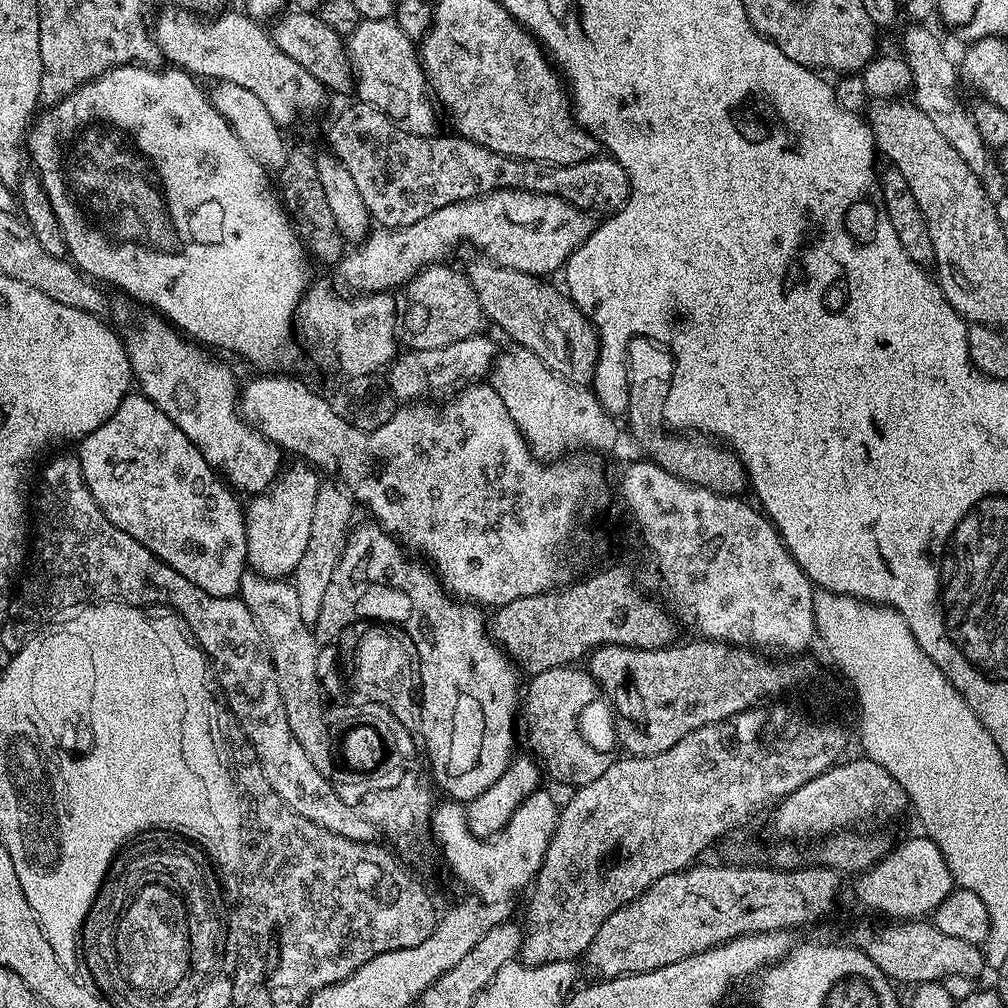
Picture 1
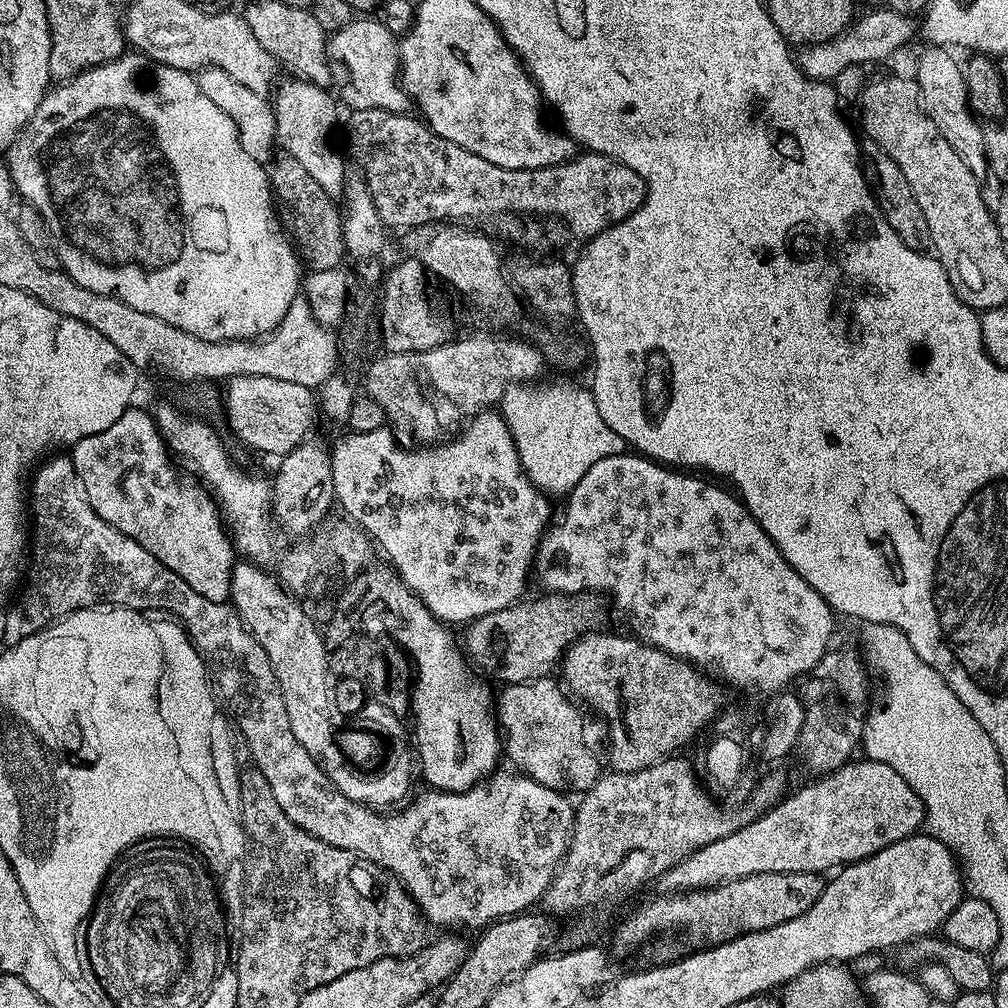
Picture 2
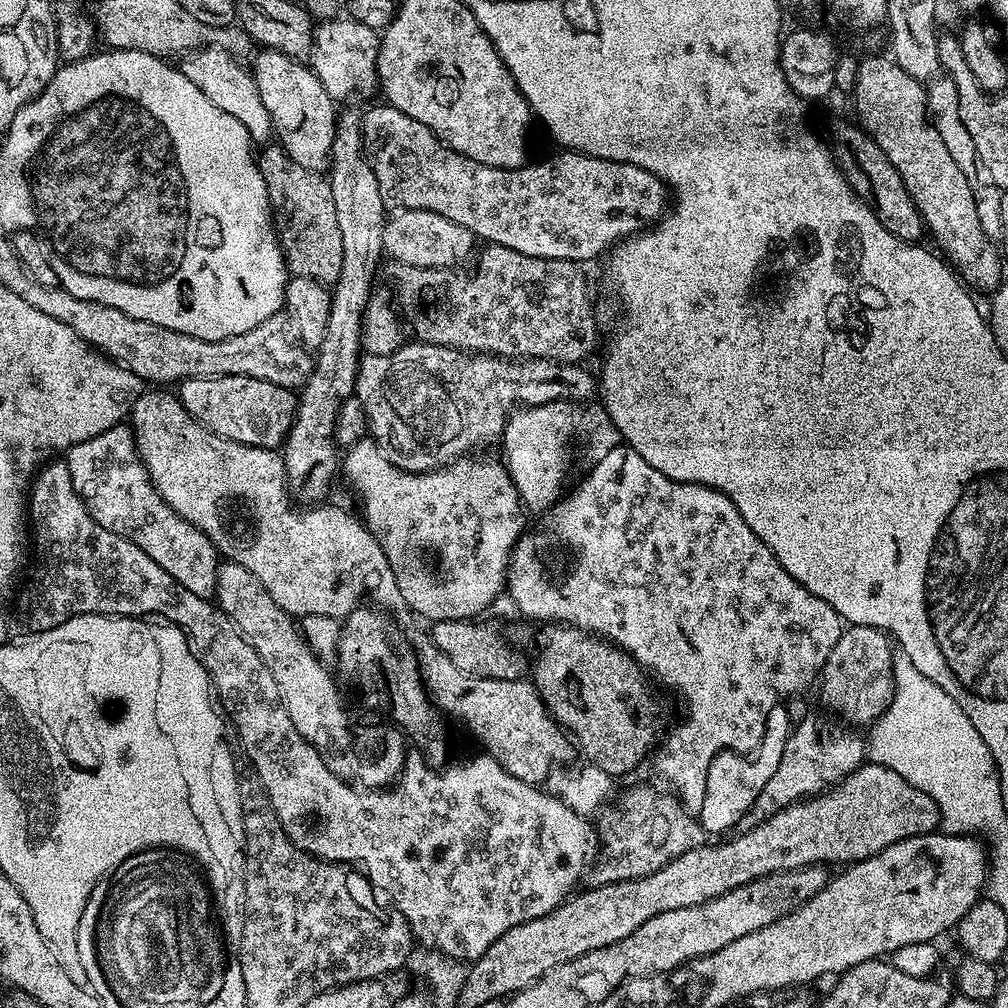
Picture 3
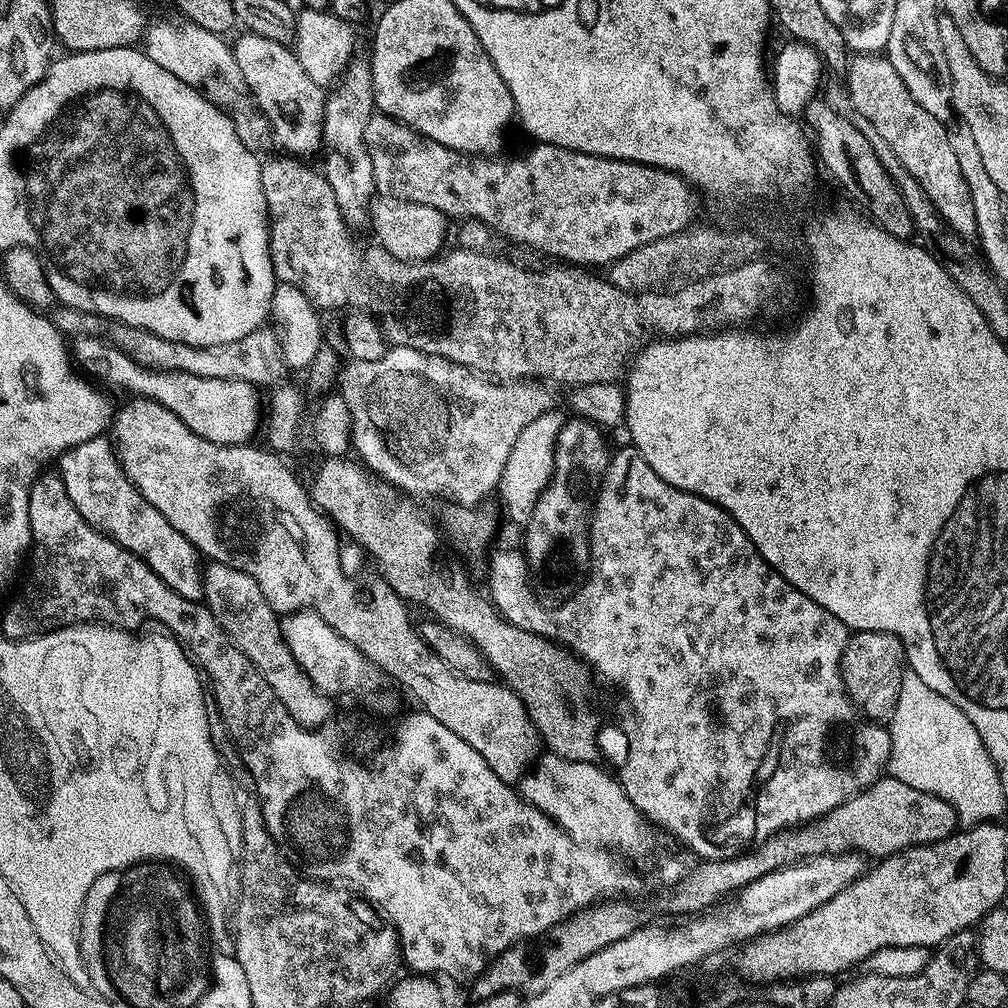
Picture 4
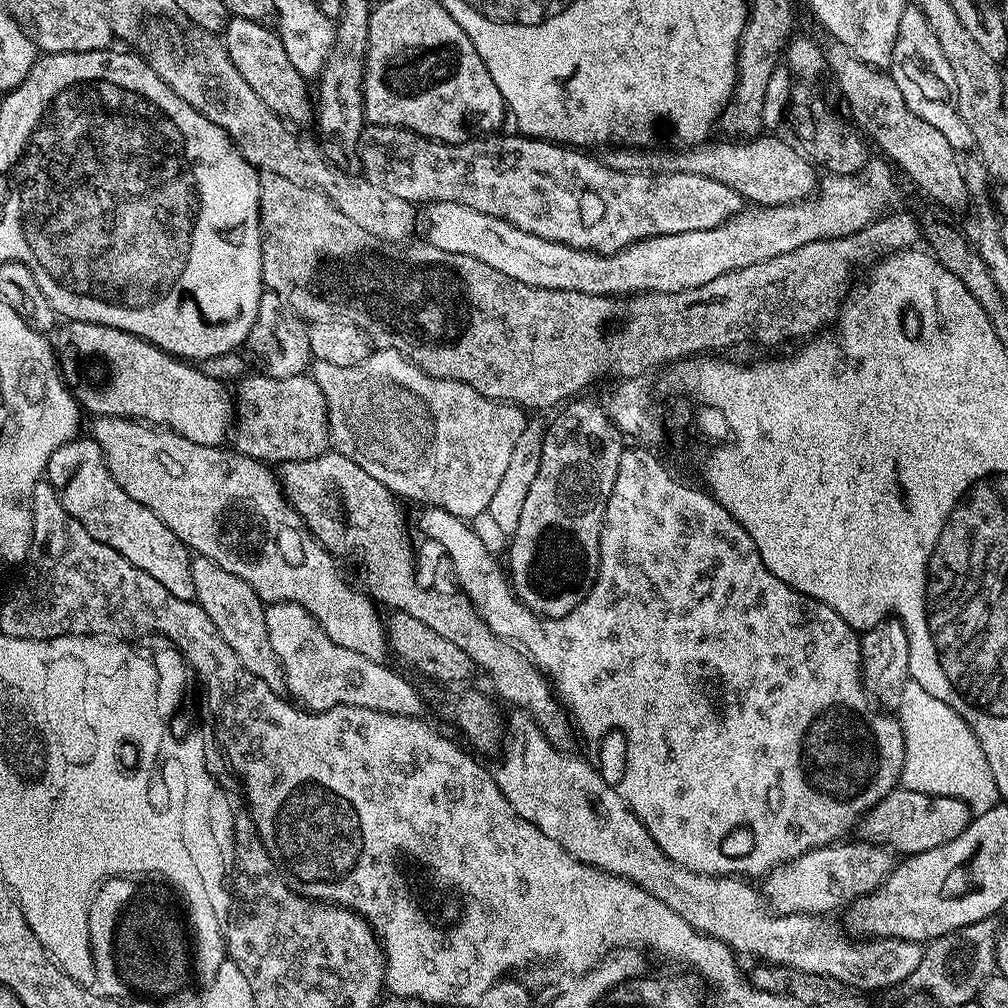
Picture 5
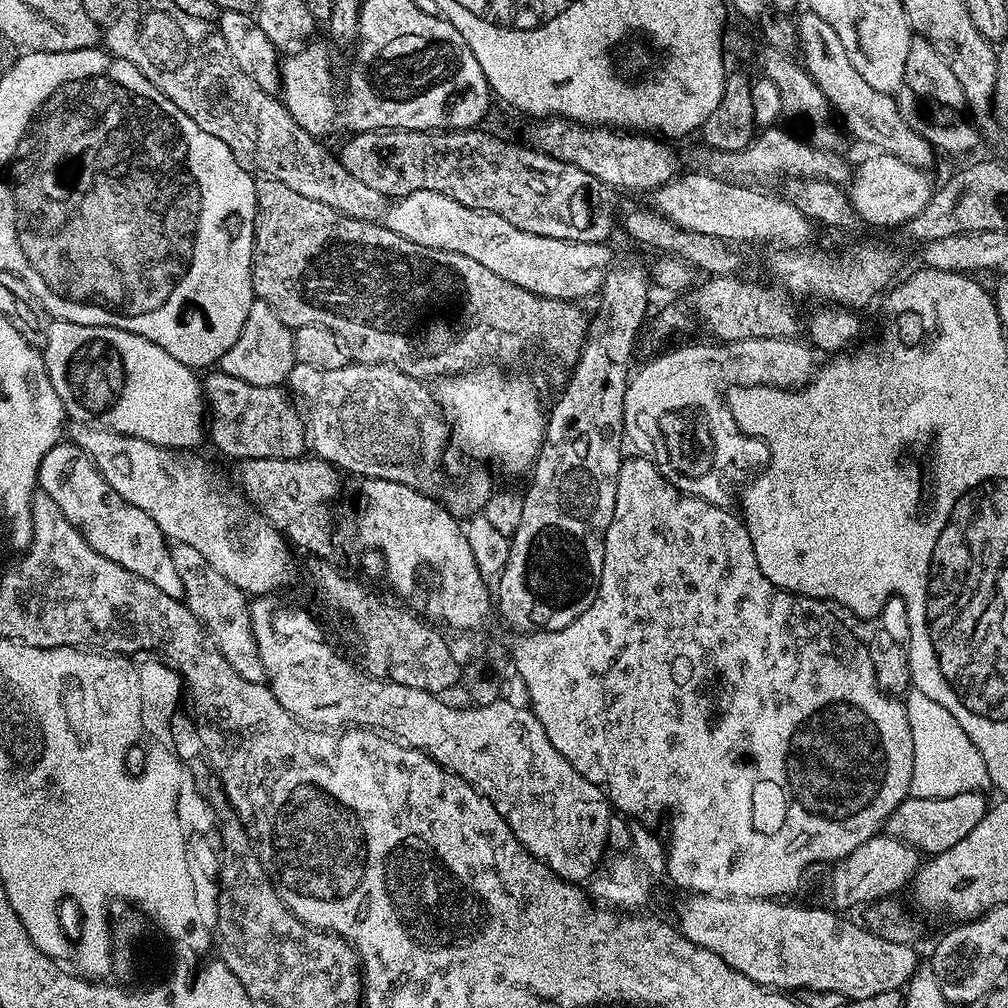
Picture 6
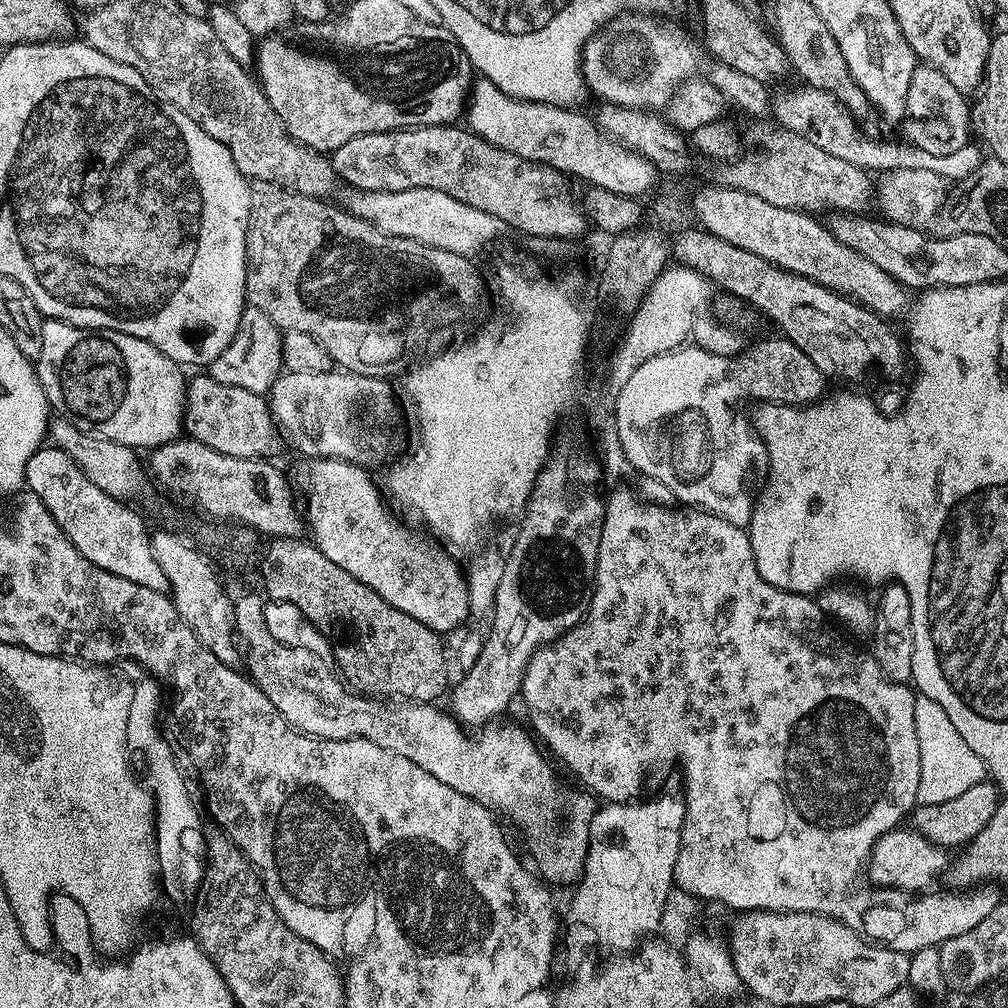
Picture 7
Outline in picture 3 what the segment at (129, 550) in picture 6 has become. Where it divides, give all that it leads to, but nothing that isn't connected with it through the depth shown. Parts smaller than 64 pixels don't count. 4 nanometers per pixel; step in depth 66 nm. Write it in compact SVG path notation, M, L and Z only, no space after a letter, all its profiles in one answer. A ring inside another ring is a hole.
M121 422L98 434L98 438L90 438L86 442L78 442L78 446L68 449L66 463L70 470L70 482L74 482L74 490L78 498L86 506L86 510L98 522L98 526L106 526L114 534L134 542L138 550L146 550L174 582L178 582L190 594L198 594L198 598L212 600L216 595L216 579L220 573L221 557L216 547L198 530L189 520L182 518L175 510L165 502L158 494L158 490L152 484L148 476L148 468L140 461L140 452L136 448L136 437L127 423Z

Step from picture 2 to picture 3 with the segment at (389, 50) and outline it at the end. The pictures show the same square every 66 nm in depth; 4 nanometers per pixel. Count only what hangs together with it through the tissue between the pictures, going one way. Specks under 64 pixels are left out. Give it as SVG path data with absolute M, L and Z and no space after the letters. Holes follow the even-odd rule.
M349 18L326 20L315 25L312 34L310 68L321 80L327 94L335 102L341 102L348 92L368 96L378 88L376 75L376 53L378 51L378 32L358 21Z

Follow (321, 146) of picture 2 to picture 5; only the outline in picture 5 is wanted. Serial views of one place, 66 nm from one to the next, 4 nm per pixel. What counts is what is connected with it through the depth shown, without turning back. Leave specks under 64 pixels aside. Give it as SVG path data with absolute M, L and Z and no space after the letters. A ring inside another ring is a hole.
M233 16L229 19L222 39L234 68L266 106L270 106L276 114L293 125L306 121L309 123L313 119L314 102L313 99L310 100L307 79L294 69L294 64L287 57L285 47L282 46L279 33L275 29L265 23Z

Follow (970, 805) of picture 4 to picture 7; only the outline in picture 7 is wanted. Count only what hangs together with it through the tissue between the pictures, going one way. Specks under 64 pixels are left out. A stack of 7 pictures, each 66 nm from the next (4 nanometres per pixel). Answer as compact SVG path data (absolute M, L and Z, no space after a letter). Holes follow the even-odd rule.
M917 695L914 702L914 730L918 730L918 754L920 755L920 777L918 778L917 805L950 802L958 794L978 786L986 779L986 769L982 758L966 746L962 734L954 730L954 722L946 715L946 710L934 702L934 698Z

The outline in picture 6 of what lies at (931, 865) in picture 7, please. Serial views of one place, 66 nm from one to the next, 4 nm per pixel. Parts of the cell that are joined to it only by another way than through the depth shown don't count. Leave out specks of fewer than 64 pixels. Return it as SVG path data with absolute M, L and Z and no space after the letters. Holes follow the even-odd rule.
M887 834L871 836L858 850L849 856L844 856L835 865L836 868L828 876L828 896L831 907L836 910L852 908L859 900L867 896L871 898L892 898L899 888L911 885L915 875L920 870L922 856L915 848L904 844L898 838Z

